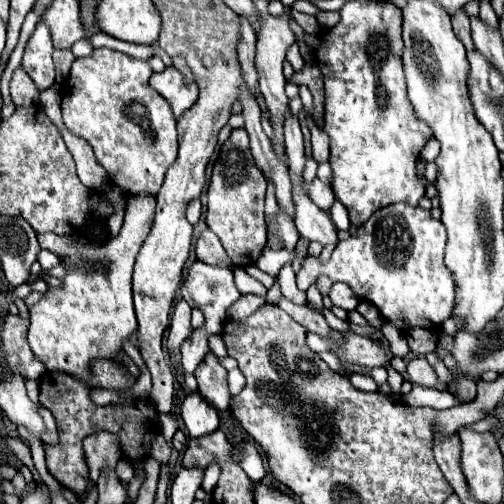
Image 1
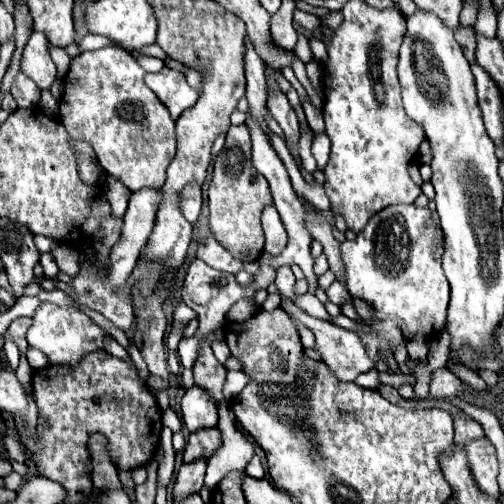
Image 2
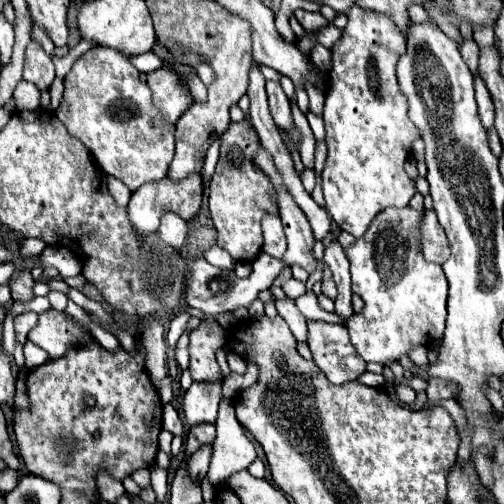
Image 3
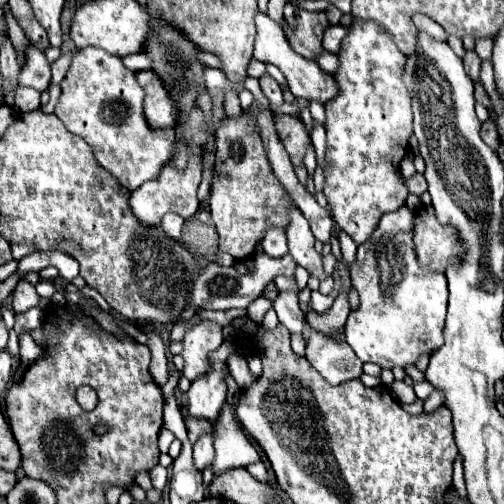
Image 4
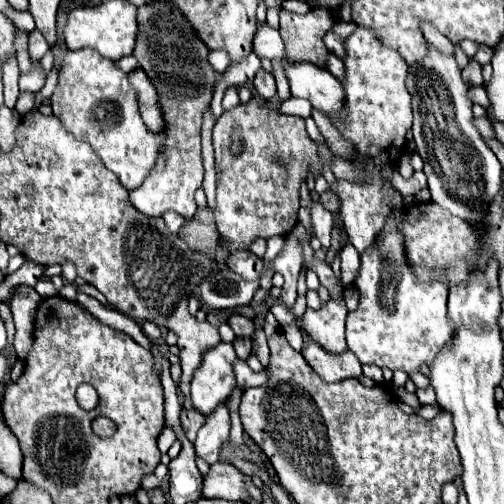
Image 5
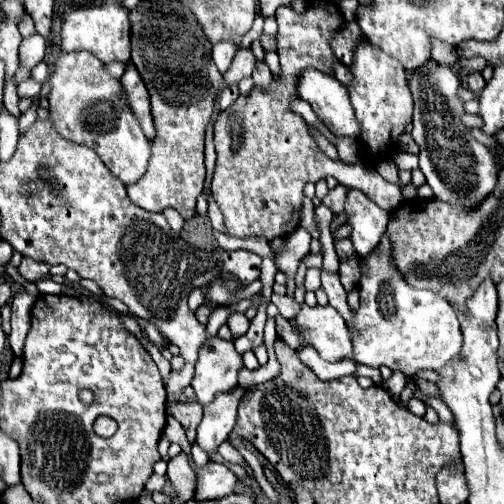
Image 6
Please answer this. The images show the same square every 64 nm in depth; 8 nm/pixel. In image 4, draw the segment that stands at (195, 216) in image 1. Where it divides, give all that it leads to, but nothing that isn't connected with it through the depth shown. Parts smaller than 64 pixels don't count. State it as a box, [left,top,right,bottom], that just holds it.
[130,154,202,224]

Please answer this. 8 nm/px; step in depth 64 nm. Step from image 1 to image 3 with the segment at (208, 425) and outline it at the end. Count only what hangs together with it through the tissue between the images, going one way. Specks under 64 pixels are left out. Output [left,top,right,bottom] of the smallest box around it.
[184,382,222,424]

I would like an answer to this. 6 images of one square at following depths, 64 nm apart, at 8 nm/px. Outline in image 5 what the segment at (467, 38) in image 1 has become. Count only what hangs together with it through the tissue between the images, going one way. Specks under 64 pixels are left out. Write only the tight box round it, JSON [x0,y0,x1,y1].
[462,60,484,86]

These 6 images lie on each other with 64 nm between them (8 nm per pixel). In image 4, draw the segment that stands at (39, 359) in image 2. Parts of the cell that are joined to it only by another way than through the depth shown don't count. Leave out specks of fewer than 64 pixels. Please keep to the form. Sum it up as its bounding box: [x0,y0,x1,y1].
[18,330,42,366]

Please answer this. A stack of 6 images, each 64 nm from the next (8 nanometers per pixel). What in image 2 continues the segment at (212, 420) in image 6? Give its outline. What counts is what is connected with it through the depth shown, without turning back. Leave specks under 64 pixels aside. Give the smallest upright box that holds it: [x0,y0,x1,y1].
[174,458,206,500]

